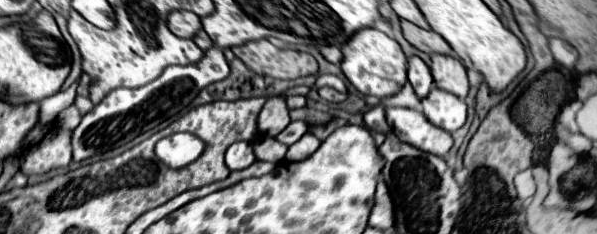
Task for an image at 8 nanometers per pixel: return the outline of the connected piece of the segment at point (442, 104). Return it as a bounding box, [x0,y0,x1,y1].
[422,87,466,133]

